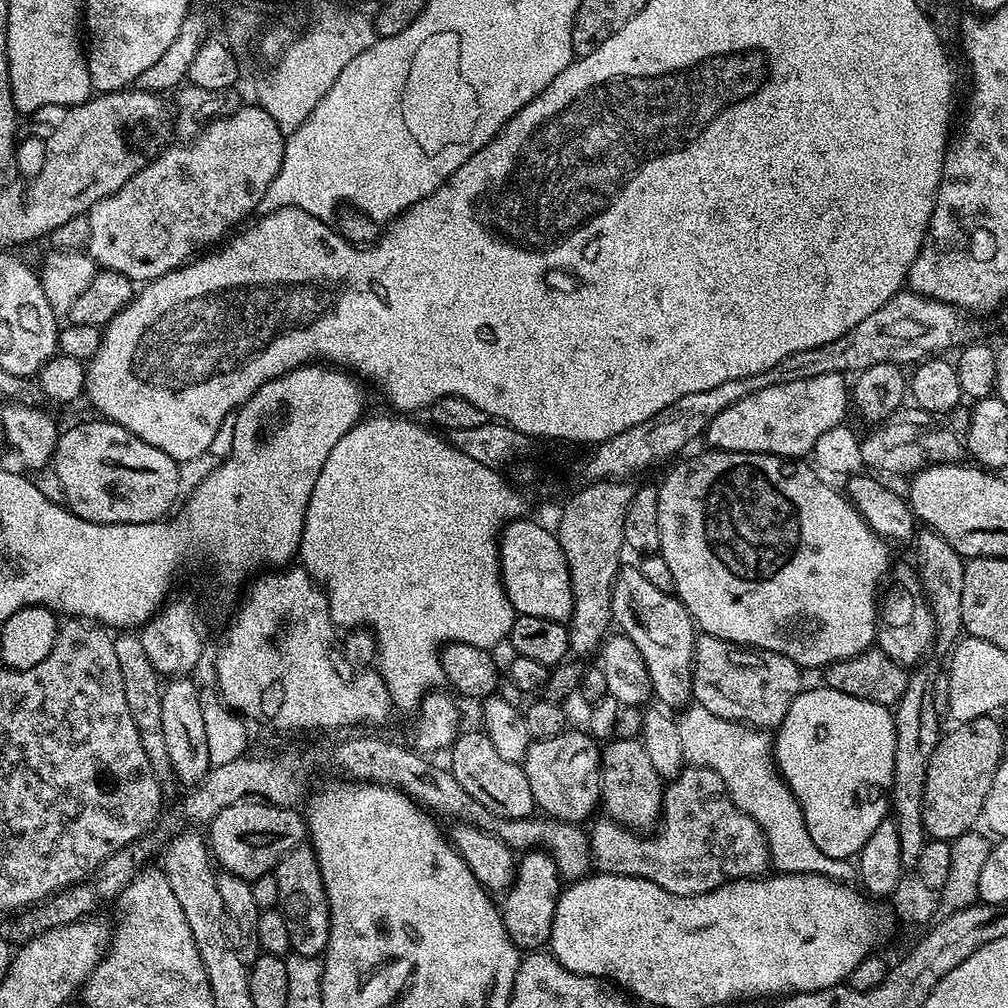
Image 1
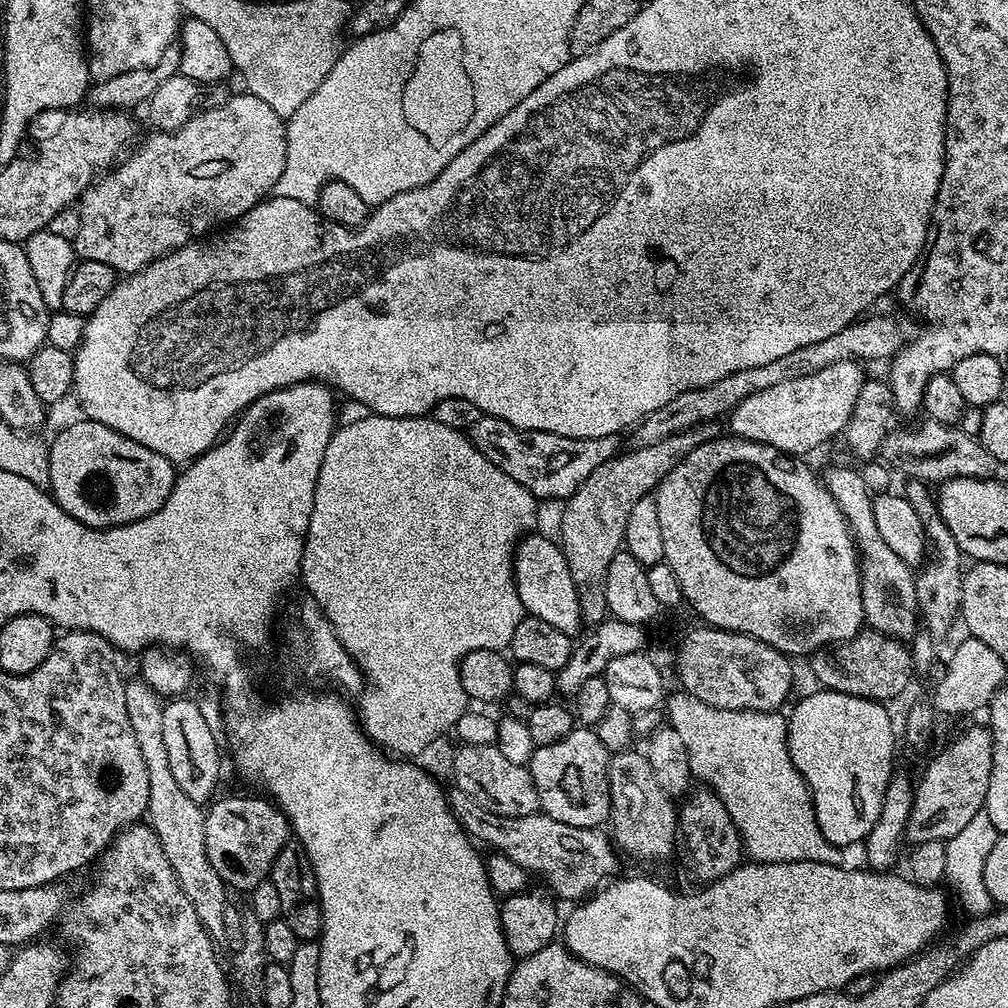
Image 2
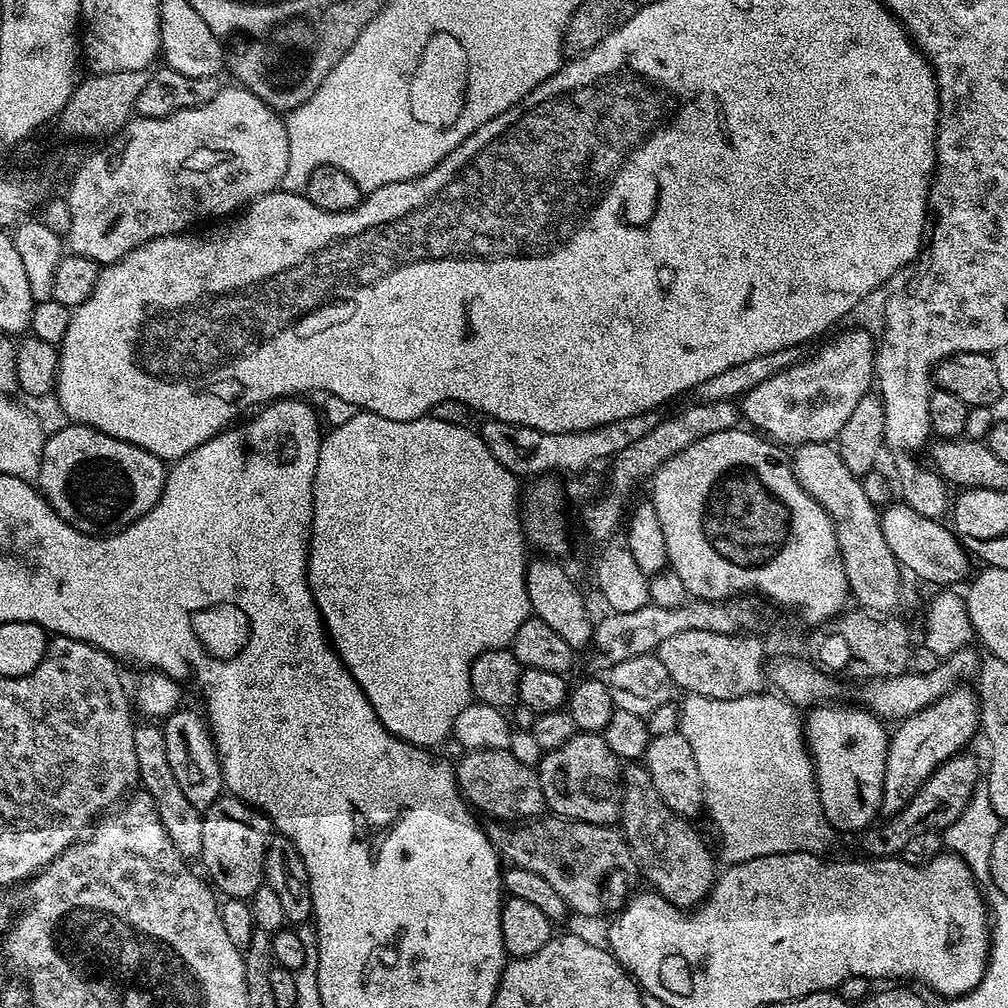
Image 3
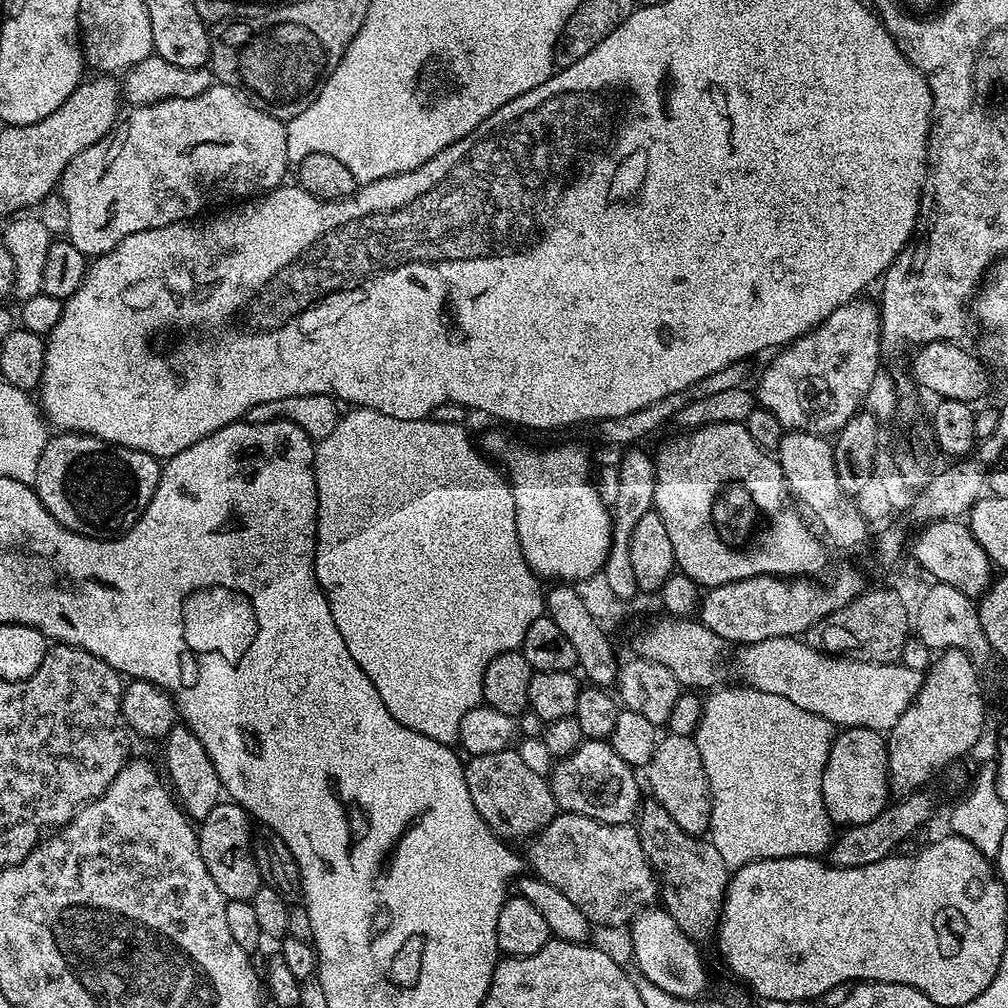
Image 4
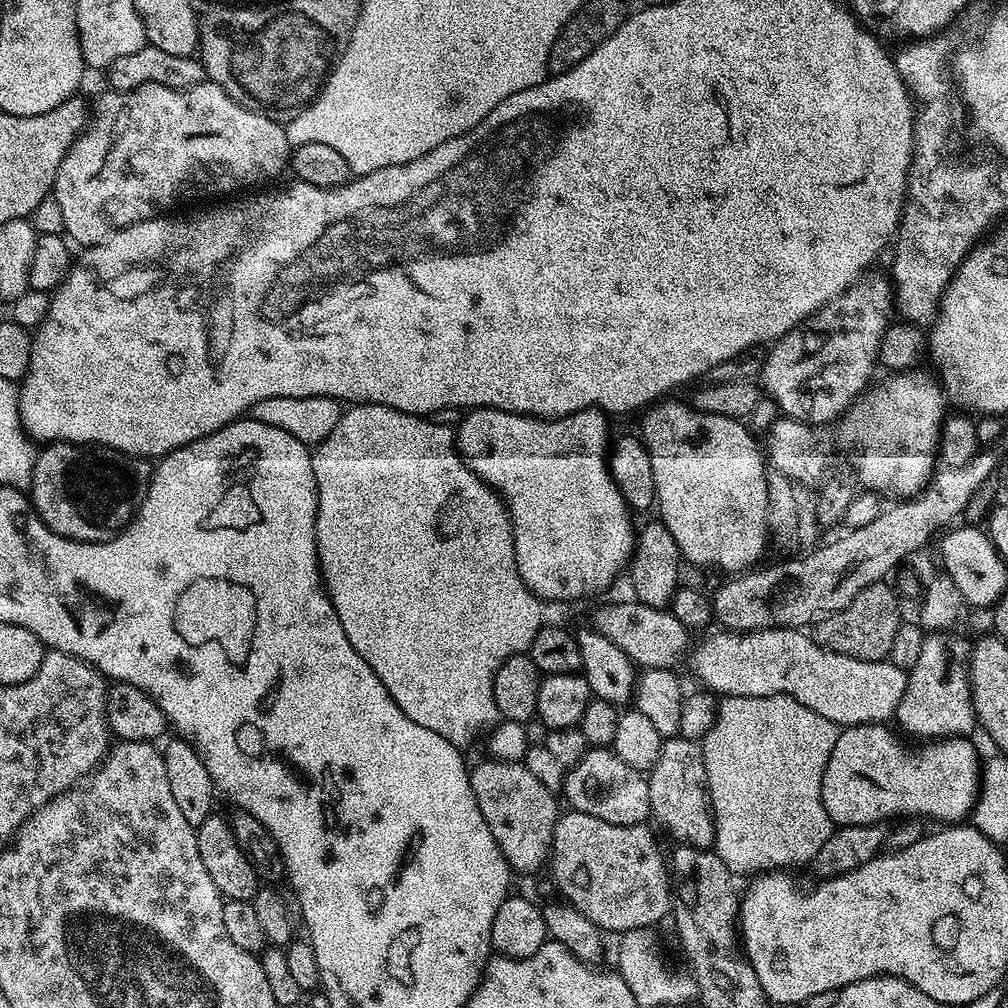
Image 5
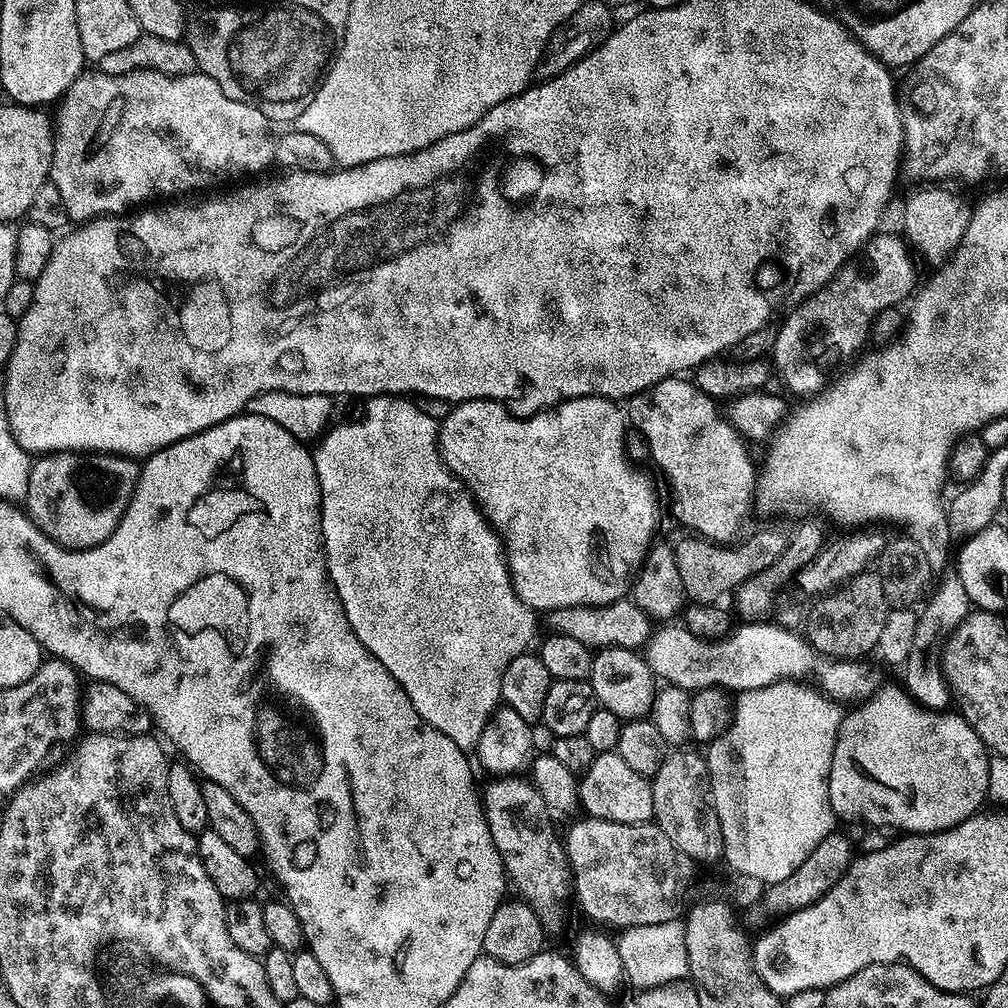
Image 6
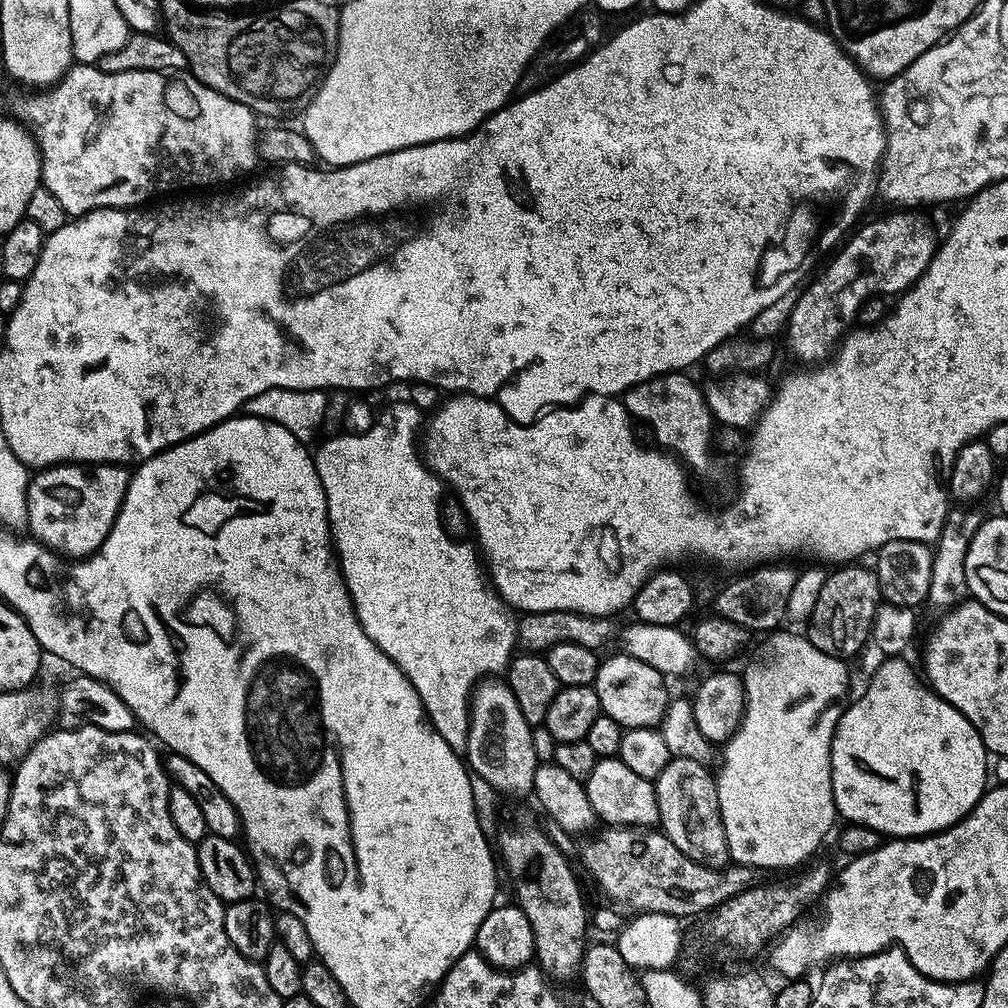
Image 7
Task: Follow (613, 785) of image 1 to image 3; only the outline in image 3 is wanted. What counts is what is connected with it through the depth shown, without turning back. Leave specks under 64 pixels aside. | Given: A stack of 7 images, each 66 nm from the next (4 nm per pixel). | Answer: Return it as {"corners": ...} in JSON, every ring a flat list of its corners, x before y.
{"corners":[[628,766,622,772,622,787,624,797,620,803,620,819,618,827,624,834,624,841,632,851,636,859,636,866,641,877,649,880,651,887,666,902,676,904,678,907,691,910,697,904,703,904,707,896,712,892,712,886,716,883,718,867,716,868,717,857,708,853,704,840,691,828,689,821,683,816,678,816,666,802,662,802,662,794,654,790,654,782,650,778,647,767]]}

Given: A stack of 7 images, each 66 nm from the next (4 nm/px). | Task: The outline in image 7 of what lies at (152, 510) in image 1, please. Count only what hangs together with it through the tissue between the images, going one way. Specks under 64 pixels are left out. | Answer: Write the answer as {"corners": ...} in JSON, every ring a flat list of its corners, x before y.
{"corners":[[53,464,50,468,41,468,28,481,28,527,27,531,31,533,40,543,51,548,54,552,59,552,65,558,83,558,91,556,93,552,99,550,102,542,106,542,106,538,110,534,110,530,114,526,114,522,118,518,118,510,122,506,122,502,126,498,128,490,128,482,130,472,125,465,122,464]]}

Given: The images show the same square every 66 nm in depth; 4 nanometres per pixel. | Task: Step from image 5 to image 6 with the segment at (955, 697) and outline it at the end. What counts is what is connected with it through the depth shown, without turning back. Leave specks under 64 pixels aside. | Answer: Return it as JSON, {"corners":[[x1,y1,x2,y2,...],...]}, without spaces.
{"corners":[[948,574,940,580,940,585,927,597,923,605,924,613,917,615,917,629,914,642,911,645,910,656,902,665,904,690,922,708,929,710,944,710,953,703,954,697,948,686,948,679,944,677,944,647,948,638,956,631,961,622,973,611,974,605,970,594,966,594,966,586,962,586,962,578]]}

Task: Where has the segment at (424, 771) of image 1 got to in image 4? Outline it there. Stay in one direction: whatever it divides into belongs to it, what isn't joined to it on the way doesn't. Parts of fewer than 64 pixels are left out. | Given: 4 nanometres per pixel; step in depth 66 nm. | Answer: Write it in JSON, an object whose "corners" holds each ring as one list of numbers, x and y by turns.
{"corners":[[560,812,531,837,530,843,528,860,532,863,531,871,541,880,550,882,550,886,562,890,562,894,566,894,566,898,570,898,570,902,574,902,593,925,609,924,612,928,627,925,657,903,658,877,642,850,640,833,632,824,603,824,582,814]]}

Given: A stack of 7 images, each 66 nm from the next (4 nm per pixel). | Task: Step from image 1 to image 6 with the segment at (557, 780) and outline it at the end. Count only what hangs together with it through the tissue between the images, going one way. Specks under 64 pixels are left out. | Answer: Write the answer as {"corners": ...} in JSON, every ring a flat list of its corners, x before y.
{"corners":[[602,752,596,755,590,762,590,766,579,777,581,809,585,808,587,815,593,820,609,820,610,822,622,822,623,824,647,824,653,819,654,794,649,777,637,774,636,771,617,752]]}

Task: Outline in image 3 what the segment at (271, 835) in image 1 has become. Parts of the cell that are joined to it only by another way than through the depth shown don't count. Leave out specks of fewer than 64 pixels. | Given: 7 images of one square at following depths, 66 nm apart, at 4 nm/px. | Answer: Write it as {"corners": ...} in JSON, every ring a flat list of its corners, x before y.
{"corners":[[231,794,221,795,210,807,203,809,202,815,202,846,198,860,199,863,204,863,203,871,207,879,214,885,217,893,225,892,223,895,233,900,248,900,254,890,258,890,264,883,264,858,270,844,270,833,273,831,271,820,257,808,251,808,245,800,239,800]]}

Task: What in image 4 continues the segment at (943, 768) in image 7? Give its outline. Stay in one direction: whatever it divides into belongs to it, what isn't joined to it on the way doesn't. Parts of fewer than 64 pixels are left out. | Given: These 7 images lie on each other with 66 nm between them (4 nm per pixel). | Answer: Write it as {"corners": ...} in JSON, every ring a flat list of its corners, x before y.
{"corners":[[845,728,833,739,832,749,822,774,822,798,833,825,847,826,870,822,889,803,888,786,888,745,881,733,869,728]]}

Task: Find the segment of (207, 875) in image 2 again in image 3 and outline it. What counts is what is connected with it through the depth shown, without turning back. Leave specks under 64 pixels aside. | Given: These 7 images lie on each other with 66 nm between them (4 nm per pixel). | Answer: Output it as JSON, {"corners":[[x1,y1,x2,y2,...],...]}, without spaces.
{"corners":[[144,722,137,725,134,732,134,750,139,764,139,783,141,787,151,794,159,817,162,818,163,826,170,834,175,848,185,858,199,857,202,846,202,820,203,815,183,797,178,782,175,781,167,761,166,742,163,729,156,724]]}

